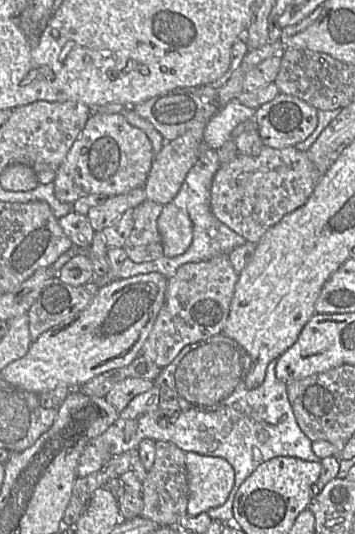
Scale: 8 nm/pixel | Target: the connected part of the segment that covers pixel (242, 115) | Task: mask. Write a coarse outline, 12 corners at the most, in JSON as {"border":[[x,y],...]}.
{"border":[[232,100],[205,126],[202,145],[219,150],[255,109]]}

